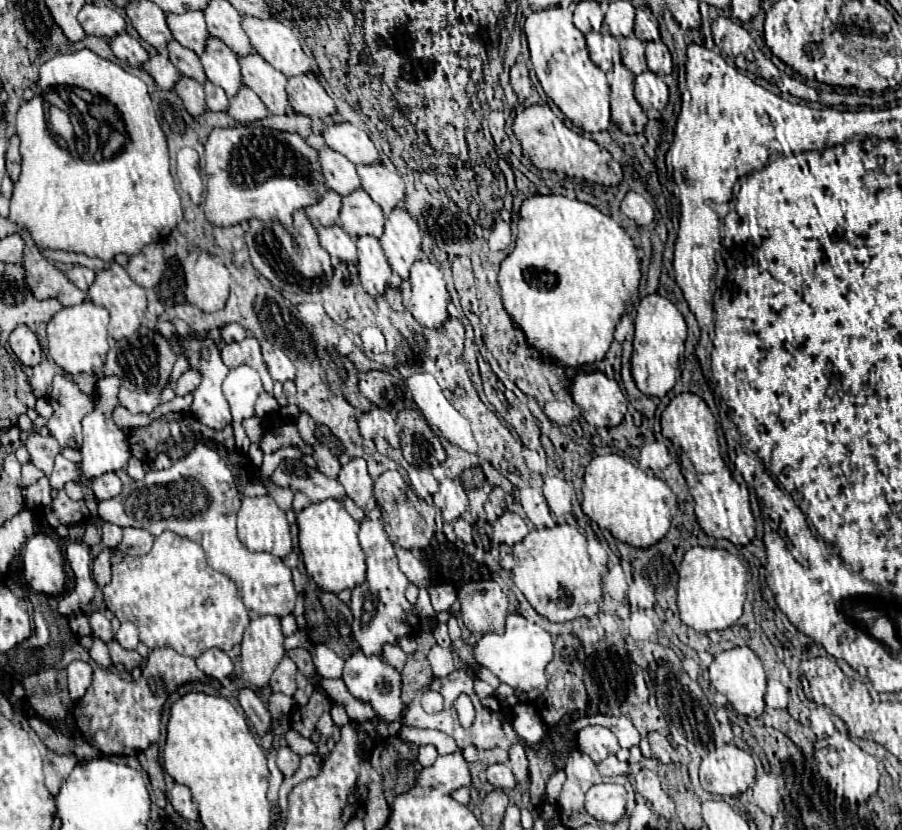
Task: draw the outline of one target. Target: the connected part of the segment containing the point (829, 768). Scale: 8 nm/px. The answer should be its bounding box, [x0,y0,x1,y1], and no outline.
[815,731,879,803]

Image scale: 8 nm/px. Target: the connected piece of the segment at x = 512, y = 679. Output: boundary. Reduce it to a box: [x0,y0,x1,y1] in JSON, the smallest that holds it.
[473,613,553,703]

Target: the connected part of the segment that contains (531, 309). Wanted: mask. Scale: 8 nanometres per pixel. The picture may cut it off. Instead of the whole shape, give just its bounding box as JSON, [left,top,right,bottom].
[499,195,641,367]

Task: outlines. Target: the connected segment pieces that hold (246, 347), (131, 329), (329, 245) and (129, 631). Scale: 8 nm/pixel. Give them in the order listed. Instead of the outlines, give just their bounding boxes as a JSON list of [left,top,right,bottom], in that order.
[[223,337,273,395],[89,263,147,339],[317,225,357,265],[115,623,139,649]]

